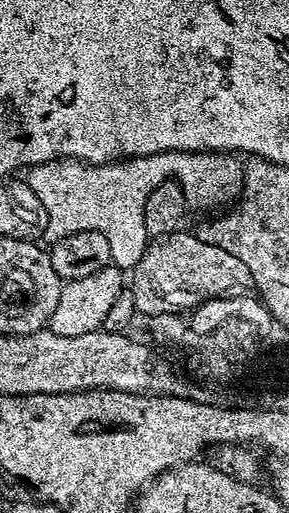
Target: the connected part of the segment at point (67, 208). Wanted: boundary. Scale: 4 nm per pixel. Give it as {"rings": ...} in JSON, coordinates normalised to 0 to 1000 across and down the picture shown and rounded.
{"rings":[[[571,294],[522,298],[512,306],[443,306],[381,322],[308,322],[253,306],[208,306],[104,324],[87,351],[114,380],[142,388],[142,404],[163,421],[163,448],[145,460],[152,472],[187,474],[280,450],[349,450],[349,458],[377,466],[391,515],[450,528],[516,476],[502,400],[536,366],[581,349],[599,351],[630,363],[664,409],[758,411],[827,390],[841,374],[844,327],[844,316],[792,298]]]}

